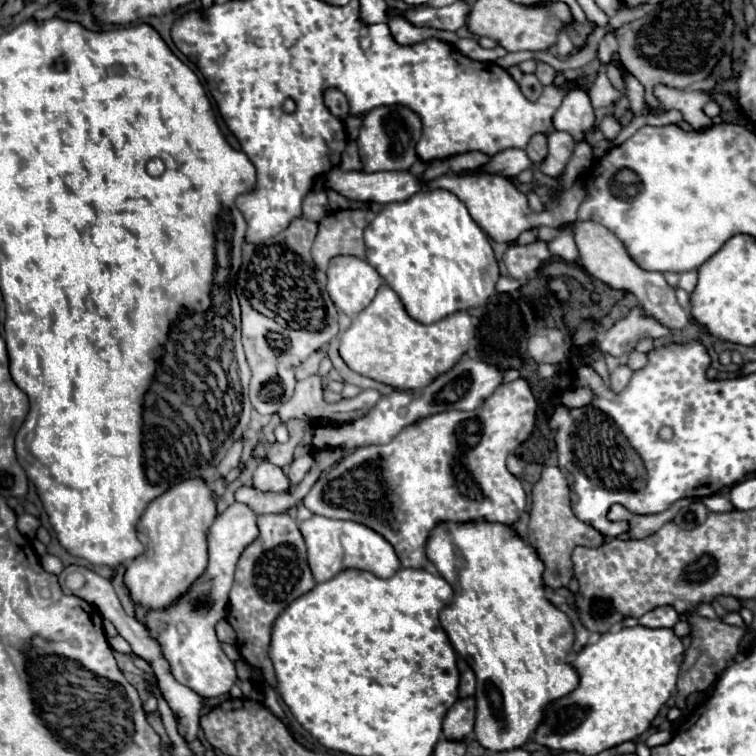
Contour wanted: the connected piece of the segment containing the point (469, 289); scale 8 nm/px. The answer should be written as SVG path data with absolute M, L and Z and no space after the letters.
M420 191L408 201L386 205L376 215L376 219L364 229L364 241L368 263L398 293L406 313L424 325L436 323L456 311L468 311L472 307L478 307L486 303L486 299L496 291L494 285L500 273L488 237L472 221L464 203L450 191Z

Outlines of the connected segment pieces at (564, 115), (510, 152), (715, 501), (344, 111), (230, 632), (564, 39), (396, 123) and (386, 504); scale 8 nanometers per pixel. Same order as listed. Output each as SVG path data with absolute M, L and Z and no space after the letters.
M574 89L566 93L558 111L554 113L554 127L570 133L576 141L582 141L584 131L594 123L594 109L588 93Z
M506 149L506 151L496 153L496 155L490 159L490 163L486 163L482 169L512 179L512 177L516 177L522 169L532 169L532 161L528 159L526 151L522 151L522 149Z
M714 493L714 495L710 495L710 497L704 497L702 499L702 503L710 509L710 511L732 511L732 503L730 503L730 499L726 497L726 495L722 495L722 493Z
M334 87L326 89L324 91L324 103L336 117L340 117L340 119L348 117L348 99L346 99L346 95L342 91L338 91Z
M222 619L222 621L216 625L216 633L218 633L218 639L220 639L222 643L232 643L232 641L236 639L236 633L234 633L234 629L228 625L226 619Z
M561 32L558 36L557 51L560 56L565 57L570 55L573 51L574 45L569 35L566 32Z
M404 105L372 109L364 117L364 123L358 135L358 149L360 149L360 159L364 163L364 171L408 169L418 159L416 143L420 141L420 137L422 137L422 121L412 109Z
M518 377L510 383L502 383L492 397L474 411L448 411L422 417L420 421L404 427L390 443L358 447L312 485L304 497L304 505L316 515L350 519L370 527L394 547L402 567L424 569L430 563L426 555L430 533L440 523L474 521L514 525L526 513L526 491L520 479L508 471L506 459L532 435L536 409L538 403L528 381Z

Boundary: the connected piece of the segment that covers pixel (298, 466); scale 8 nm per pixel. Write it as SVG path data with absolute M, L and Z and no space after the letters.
M310 455L296 457L296 459L292 461L292 465L290 465L288 479L290 479L294 485L298 485L298 483L304 479L304 475L312 469L312 465L314 465L314 461L312 461L312 457L310 457Z

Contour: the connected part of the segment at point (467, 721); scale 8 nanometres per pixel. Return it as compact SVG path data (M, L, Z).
M464 697L460 699L446 715L444 719L444 735L448 739L466 739L474 729L474 717L476 715L476 699Z

